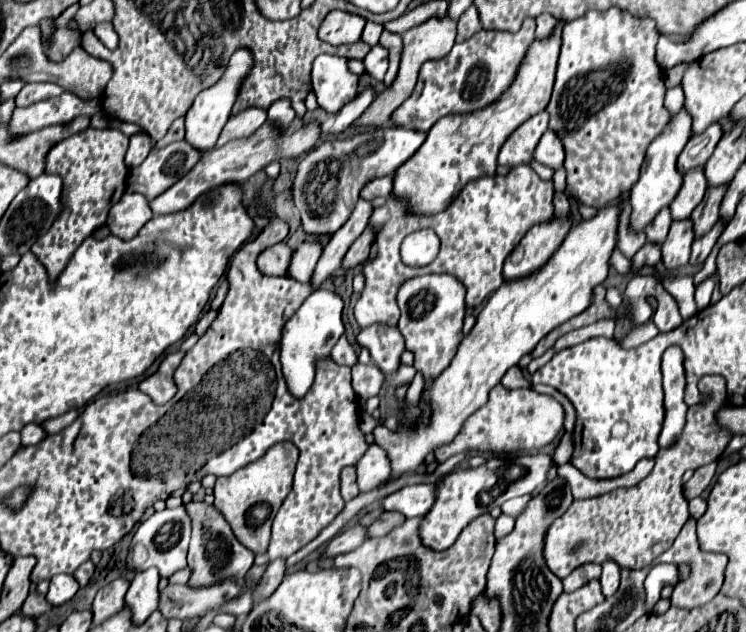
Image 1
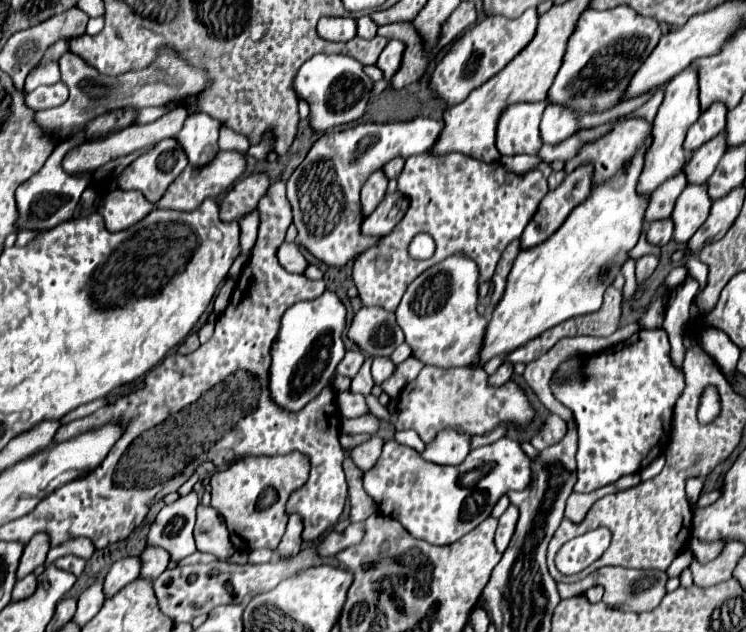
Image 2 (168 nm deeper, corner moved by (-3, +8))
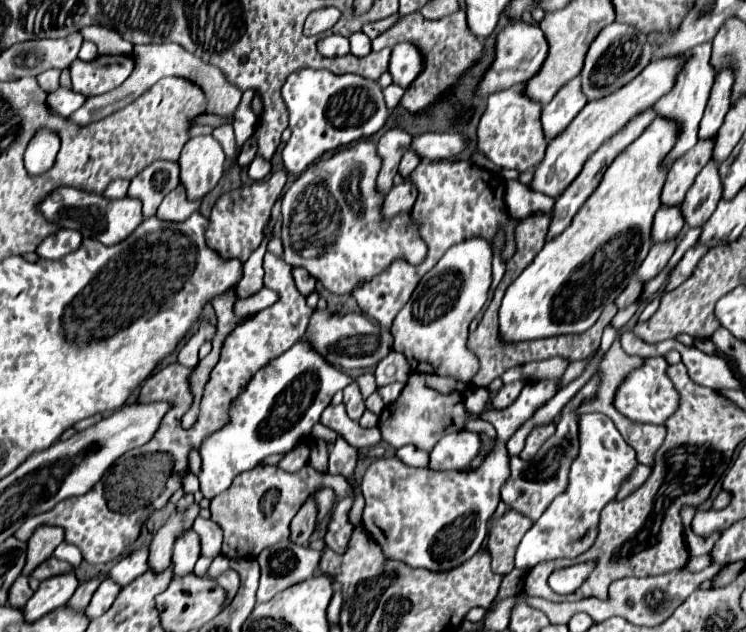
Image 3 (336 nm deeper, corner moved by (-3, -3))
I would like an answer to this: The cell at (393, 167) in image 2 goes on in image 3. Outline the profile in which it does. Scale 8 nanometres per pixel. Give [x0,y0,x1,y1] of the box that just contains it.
[399,151,421,177]

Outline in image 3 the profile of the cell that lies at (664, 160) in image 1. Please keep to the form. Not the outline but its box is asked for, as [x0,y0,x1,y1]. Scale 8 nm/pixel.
[655,43,715,165]

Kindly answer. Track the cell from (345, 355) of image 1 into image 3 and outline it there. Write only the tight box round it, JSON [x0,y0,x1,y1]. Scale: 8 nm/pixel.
[343,383,365,421]

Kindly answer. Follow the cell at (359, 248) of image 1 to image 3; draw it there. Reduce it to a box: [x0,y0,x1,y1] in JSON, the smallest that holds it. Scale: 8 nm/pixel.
[383,179,417,217]

